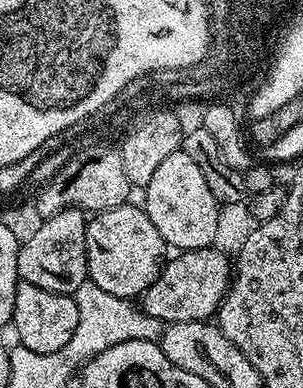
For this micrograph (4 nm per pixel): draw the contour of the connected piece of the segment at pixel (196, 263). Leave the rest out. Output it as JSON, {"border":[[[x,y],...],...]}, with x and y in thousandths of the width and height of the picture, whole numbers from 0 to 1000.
{"border":[[[723,637],[693,639],[627,639],[571,657],[551,673],[521,706],[521,716],[469,765],[469,791],[482,809],[521,820],[545,838],[597,835],[601,830],[640,830],[644,825],[696,827],[723,807],[726,781],[739,773],[739,760],[752,755],[752,740],[766,732],[772,709],[772,680],[739,649],[723,649]]]}

